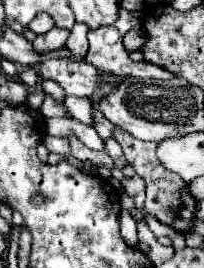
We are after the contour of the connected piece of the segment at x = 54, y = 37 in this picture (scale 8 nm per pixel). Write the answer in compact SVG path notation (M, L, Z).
M53 27L51 31L47 31L47 33L43 33L43 35L37 35L37 37L33 39L33 47L35 47L37 53L57 51L57 49L61 49L61 47L65 45L67 37L69 37L69 31L59 29L59 27Z

